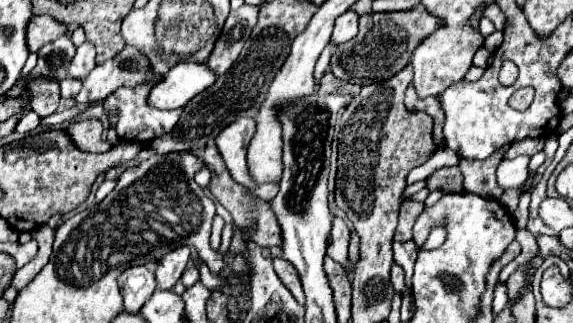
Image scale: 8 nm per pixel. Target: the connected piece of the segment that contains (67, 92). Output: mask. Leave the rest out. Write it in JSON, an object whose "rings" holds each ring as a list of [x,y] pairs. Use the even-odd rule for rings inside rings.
{"rings":[[[66,77],[64,81],[60,81],[60,87],[62,87],[62,97],[64,99],[74,99],[82,87],[82,81],[80,79],[72,79],[72,77]]]}

